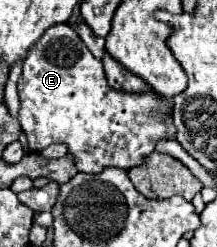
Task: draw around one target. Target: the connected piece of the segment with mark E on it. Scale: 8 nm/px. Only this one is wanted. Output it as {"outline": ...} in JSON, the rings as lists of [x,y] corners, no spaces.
{"outline":[[[53,25],[41,35],[41,41],[29,49],[29,57],[25,57],[21,79],[17,81],[19,95],[19,123],[23,133],[27,135],[29,149],[33,153],[43,151],[51,143],[67,143],[69,155],[73,155],[77,171],[97,175],[105,167],[133,169],[145,163],[145,159],[155,151],[157,141],[175,139],[173,125],[173,103],[171,99],[157,97],[153,93],[121,93],[109,87],[103,63],[85,49],[81,37],[77,37],[71,25]]]}

